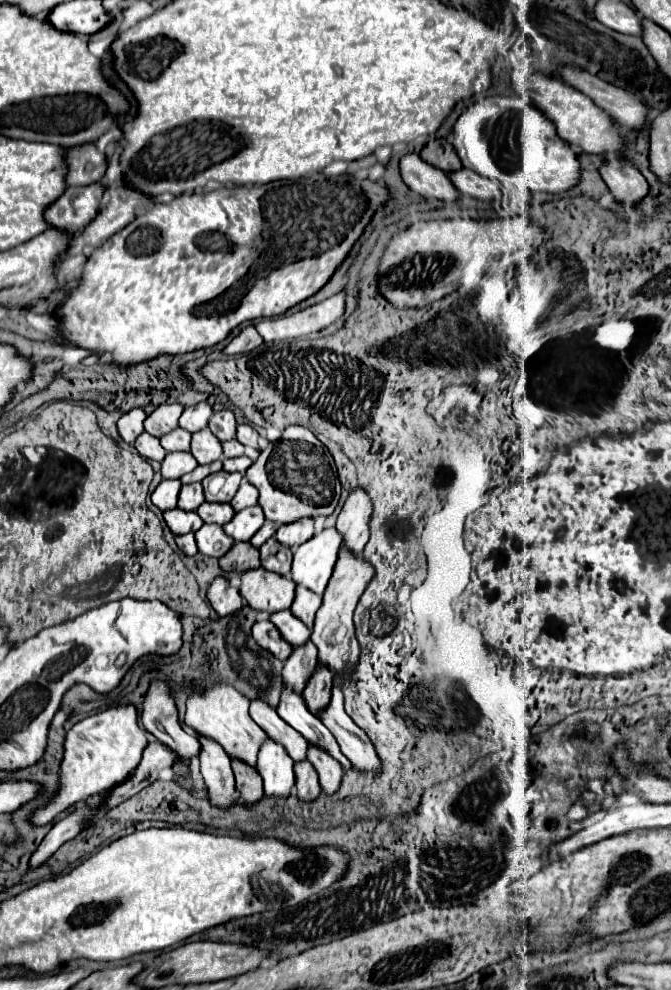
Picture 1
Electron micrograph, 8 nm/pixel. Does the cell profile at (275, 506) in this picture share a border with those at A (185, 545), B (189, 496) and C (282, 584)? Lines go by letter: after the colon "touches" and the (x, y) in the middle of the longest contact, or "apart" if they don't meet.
A: apart
B: apart
C: apart

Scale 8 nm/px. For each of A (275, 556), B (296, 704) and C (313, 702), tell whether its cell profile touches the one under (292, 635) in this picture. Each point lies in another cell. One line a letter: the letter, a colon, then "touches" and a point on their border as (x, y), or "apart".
A: apart
B: apart
C: apart

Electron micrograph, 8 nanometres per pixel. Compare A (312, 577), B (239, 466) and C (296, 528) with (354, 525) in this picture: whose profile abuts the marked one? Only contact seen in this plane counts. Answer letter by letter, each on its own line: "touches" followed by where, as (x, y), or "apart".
A: touches (340, 536)
B: apart
C: apart

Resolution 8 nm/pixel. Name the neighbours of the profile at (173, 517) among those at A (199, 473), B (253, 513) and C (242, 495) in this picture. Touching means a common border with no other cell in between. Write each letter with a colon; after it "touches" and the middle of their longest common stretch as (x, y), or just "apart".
A: apart
B: apart
C: apart

